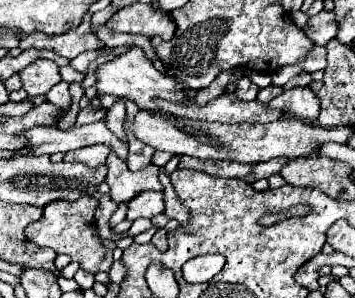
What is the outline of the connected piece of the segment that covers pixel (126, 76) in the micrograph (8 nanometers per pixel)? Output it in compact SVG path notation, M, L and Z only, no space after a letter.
M131 46L123 54L119 54L113 60L101 64L95 70L95 80L97 80L95 82L95 90L99 94L113 94L113 96L129 98L143 110L145 108L153 110L153 98L165 98L165 100L171 100L171 102L187 100L185 88L175 78L159 74L155 70L155 66L151 64L151 60L147 60L147 56L143 54L143 50L139 46Z

